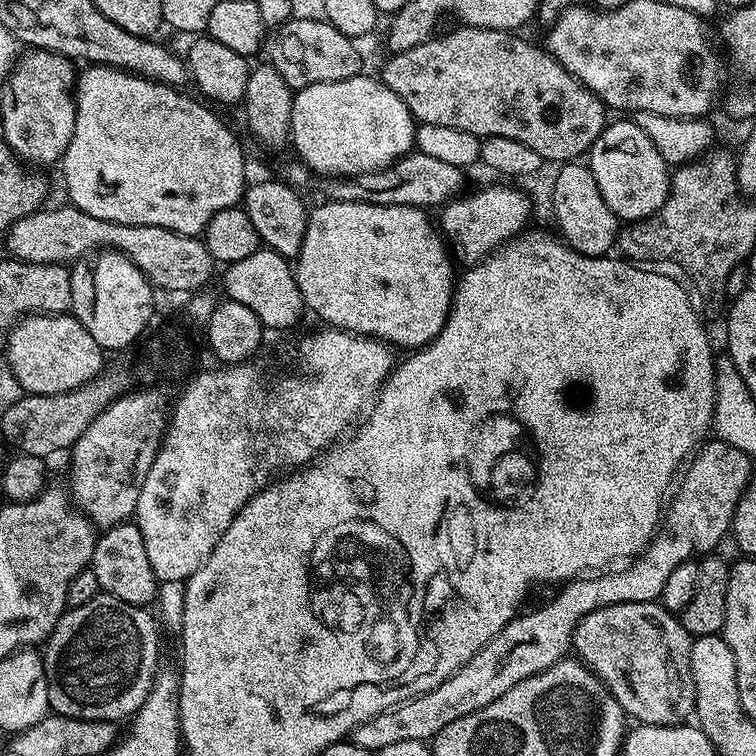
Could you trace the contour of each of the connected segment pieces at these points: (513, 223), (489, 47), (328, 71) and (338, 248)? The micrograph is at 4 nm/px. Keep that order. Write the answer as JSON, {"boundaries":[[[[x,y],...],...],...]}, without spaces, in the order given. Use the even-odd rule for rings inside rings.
{"boundaries":[[[[496,183],[500,184],[488,184],[477,192],[465,191],[443,205],[439,213],[441,214],[440,220],[438,216],[439,231],[446,240],[448,235],[447,243],[450,245],[451,255],[459,263],[461,260],[464,266],[479,264],[481,260],[491,256],[496,249],[503,248],[509,240],[521,235],[529,227],[528,219],[532,216],[531,198],[526,193],[511,188],[508,185],[511,183]]],[[[456,26],[445,36],[433,35],[418,46],[410,46],[410,50],[391,53],[378,76],[406,102],[410,114],[420,124],[454,126],[454,130],[466,130],[481,138],[514,138],[514,142],[530,146],[541,161],[576,162],[600,137],[610,116],[607,116],[606,105],[581,80],[565,70],[551,52],[541,45],[540,48],[527,44],[515,31]]],[[[293,18],[281,24],[275,33],[276,45],[272,48],[270,63],[293,90],[314,86],[318,82],[342,82],[361,75],[364,60],[356,49],[357,41],[342,34],[323,18],[299,20]]],[[[357,200],[323,203],[309,211],[302,250],[294,258],[296,281],[305,309],[321,316],[325,325],[354,336],[383,340],[396,350],[419,350],[431,344],[444,328],[454,295],[454,260],[438,235],[433,217],[431,220],[425,209],[414,206],[386,206]]]]}

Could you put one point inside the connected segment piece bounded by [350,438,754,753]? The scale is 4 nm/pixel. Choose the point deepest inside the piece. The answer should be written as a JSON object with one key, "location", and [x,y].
{"location":[695,522]}

